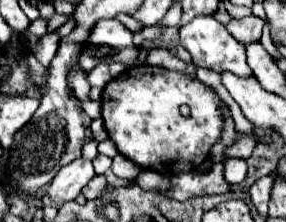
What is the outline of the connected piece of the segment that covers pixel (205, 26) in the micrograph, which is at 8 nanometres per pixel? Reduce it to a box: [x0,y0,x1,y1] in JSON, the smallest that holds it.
[181,16,251,76]

